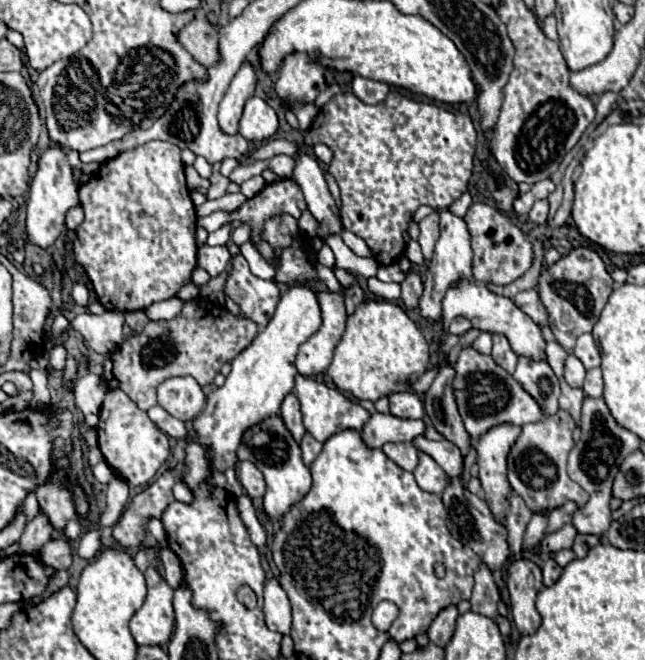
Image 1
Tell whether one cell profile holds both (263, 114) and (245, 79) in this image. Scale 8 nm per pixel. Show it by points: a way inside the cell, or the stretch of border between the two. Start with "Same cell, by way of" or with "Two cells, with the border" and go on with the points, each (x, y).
Two cells, with the border (239, 133), (239, 123), (243, 114), (244, 106), (246, 105), (248, 98), (251, 98), (253, 95), (257, 93)

